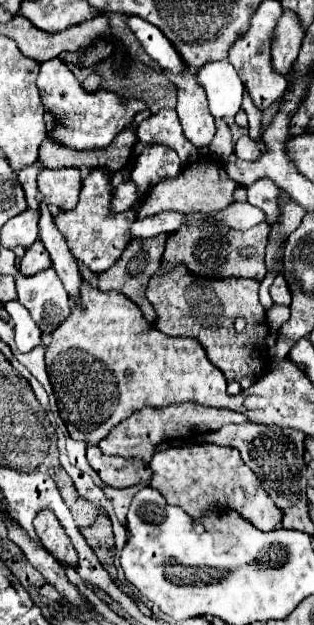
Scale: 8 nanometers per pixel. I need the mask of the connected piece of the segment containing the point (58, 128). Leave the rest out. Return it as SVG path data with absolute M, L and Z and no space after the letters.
M49 59L41 65L37 87L45 105L45 123L49 137L81 151L107 147L113 141L113 137L133 121L135 113L145 109L145 103L135 99L129 99L129 103L123 105L119 95L111 91L85 91L75 79L75 75L69 71L69 67L59 59Z

